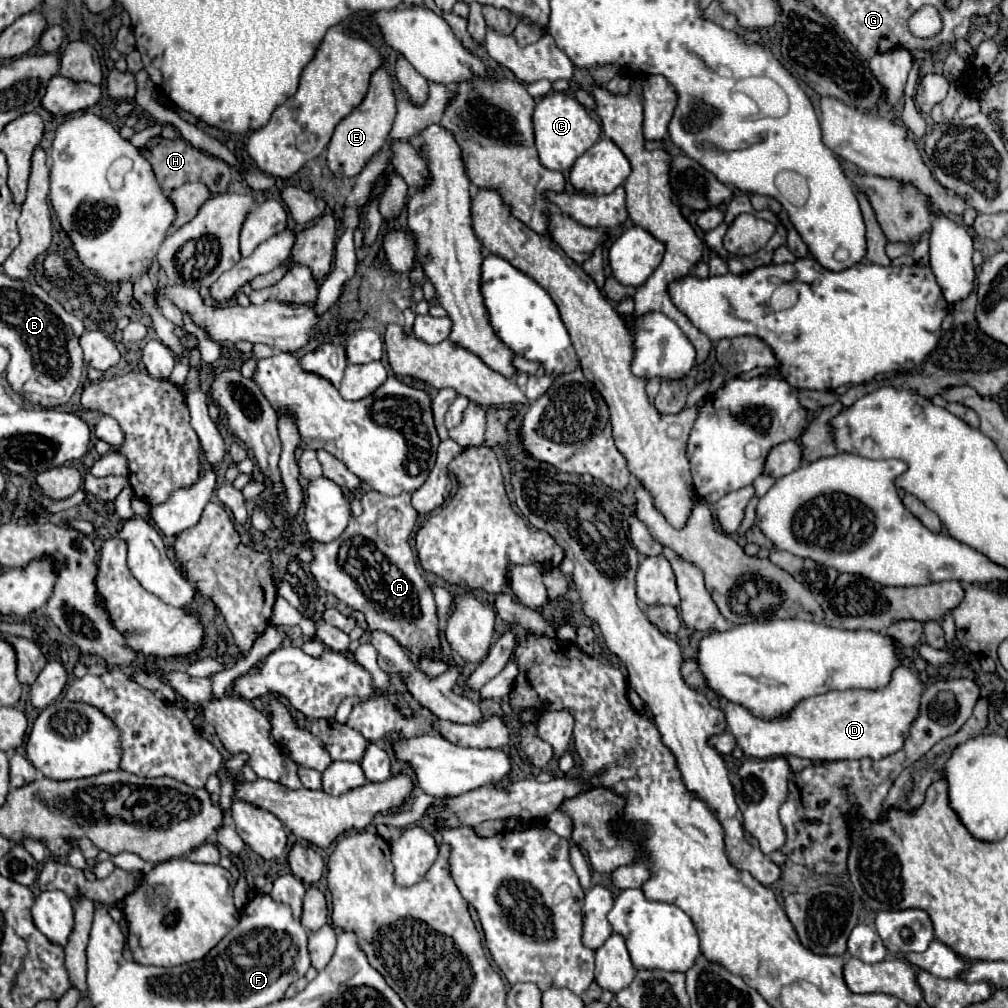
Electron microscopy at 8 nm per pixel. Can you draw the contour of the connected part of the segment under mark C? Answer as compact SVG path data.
M552 92L546 94L542 100L538 100L534 110L534 134L536 134L536 146L540 152L540 162L548 170L568 172L576 158L580 158L592 144L600 138L600 124L596 118L592 118L584 106L578 104L578 100L568 92Z

